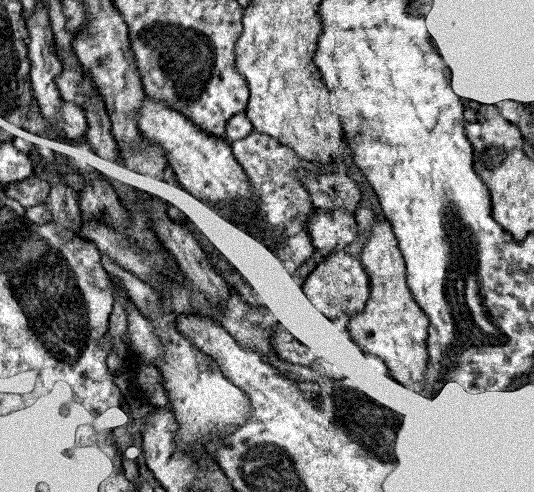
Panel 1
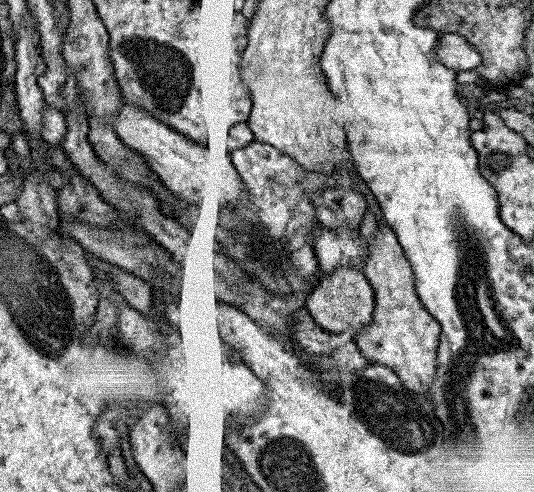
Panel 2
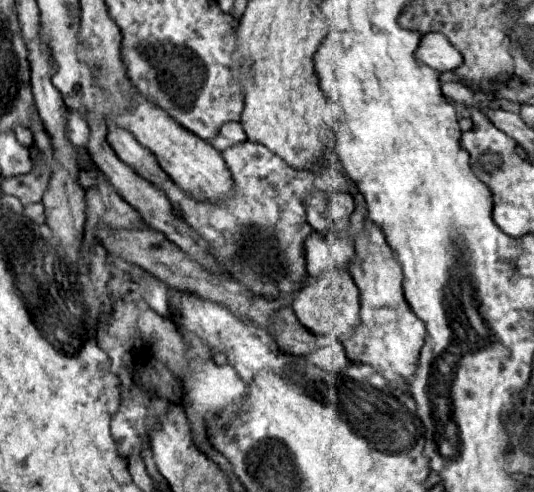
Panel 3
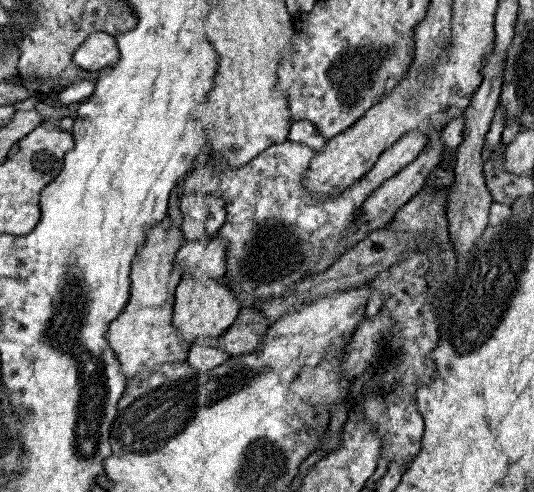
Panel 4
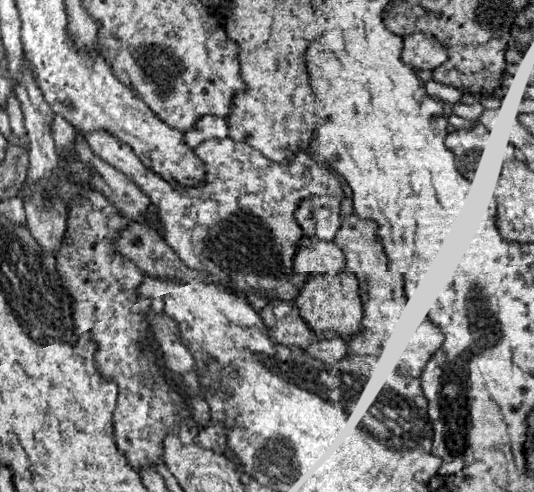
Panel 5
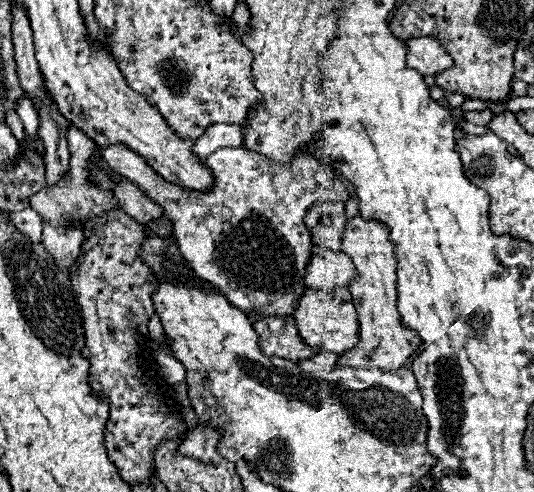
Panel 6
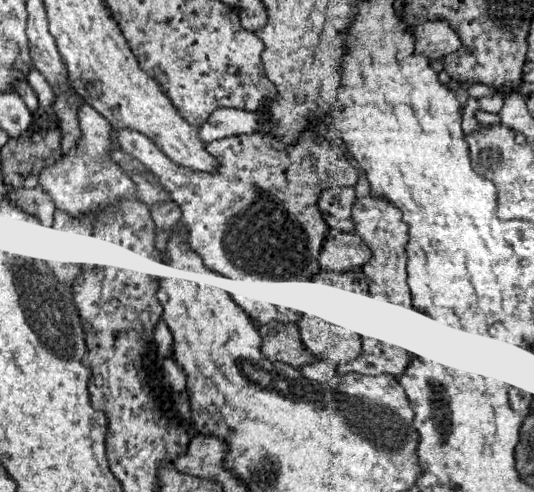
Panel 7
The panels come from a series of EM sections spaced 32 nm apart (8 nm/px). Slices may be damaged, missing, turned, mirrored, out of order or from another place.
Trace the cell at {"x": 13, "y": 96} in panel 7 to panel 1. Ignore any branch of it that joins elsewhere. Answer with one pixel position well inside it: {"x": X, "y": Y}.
{"x": 9, "y": 166}

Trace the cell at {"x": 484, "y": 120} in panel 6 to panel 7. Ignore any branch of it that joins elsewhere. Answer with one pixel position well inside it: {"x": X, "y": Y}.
{"x": 494, "y": 103}

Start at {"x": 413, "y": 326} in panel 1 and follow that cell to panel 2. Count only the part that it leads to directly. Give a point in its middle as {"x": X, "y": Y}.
{"x": 404, "y": 337}

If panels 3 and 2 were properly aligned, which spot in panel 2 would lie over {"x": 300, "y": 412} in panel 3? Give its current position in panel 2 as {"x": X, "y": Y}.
{"x": 315, "y": 412}

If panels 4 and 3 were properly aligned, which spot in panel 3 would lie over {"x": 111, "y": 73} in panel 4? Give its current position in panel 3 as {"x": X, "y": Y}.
{"x": 422, "y": 73}

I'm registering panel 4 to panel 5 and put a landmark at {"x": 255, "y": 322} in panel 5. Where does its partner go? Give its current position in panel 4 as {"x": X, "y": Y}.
{"x": 276, "y": 330}

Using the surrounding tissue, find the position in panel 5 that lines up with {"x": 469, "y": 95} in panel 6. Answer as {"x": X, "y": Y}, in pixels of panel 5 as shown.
{"x": 462, "y": 89}

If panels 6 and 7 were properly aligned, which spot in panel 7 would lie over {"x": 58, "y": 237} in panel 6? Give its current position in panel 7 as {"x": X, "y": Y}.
{"x": 69, "y": 217}

